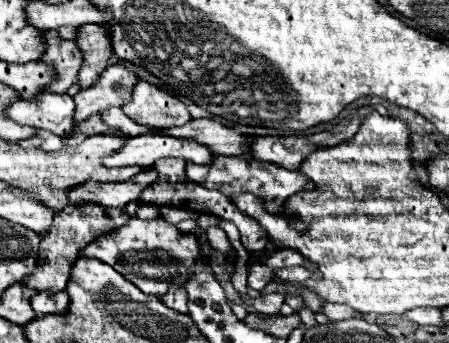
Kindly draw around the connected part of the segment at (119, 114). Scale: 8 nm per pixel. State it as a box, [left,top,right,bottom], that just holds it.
[100,107,152,135]

